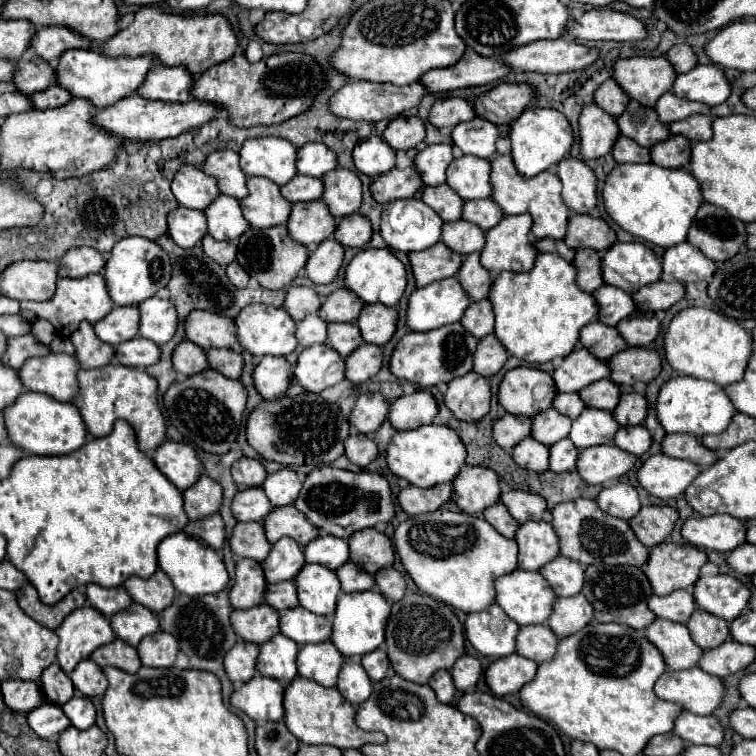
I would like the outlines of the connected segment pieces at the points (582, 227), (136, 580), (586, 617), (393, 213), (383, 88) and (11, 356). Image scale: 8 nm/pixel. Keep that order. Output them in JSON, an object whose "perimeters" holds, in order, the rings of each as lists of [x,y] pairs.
{"perimeters":[[[[571,214],[567,234],[563,240],[573,250],[577,248],[607,250],[613,244],[607,222],[601,218],[593,218],[589,214]]],[[[157,570],[151,578],[131,576],[123,586],[133,602],[139,602],[153,612],[161,612],[175,598],[175,588],[163,570]]],[[[577,594],[571,598],[557,598],[547,624],[559,638],[565,638],[569,634],[575,634],[579,628],[587,626],[591,618],[591,604],[587,604],[587,598],[583,594]]],[[[420,199],[397,200],[383,206],[381,214],[381,236],[385,244],[401,252],[422,251],[439,242],[443,220]]],[[[351,80],[331,98],[331,112],[335,112],[341,118],[377,122],[383,118],[395,118],[401,112],[419,106],[419,102],[427,94],[429,92],[421,82],[407,84],[407,86],[395,86],[395,84],[379,84],[379,82],[367,82],[367,80]]],[[[25,334],[25,336],[15,336],[15,338],[9,338],[7,340],[7,352],[3,354],[1,362],[13,370],[21,368],[21,364],[27,360],[27,358],[33,358],[33,356],[47,356],[49,354],[49,348],[41,342],[37,342],[31,334]]]]}

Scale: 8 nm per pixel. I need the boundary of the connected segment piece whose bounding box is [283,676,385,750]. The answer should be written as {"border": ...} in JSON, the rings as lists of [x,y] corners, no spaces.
{"border":[[[295,678],[287,688],[285,688],[285,700],[283,700],[283,706],[285,706],[285,724],[287,728],[293,732],[293,736],[303,742],[303,744],[331,744],[331,742],[347,742],[349,746],[343,746],[341,750],[345,748],[361,748],[363,744],[383,744],[385,742],[385,736],[379,734],[379,732],[365,732],[361,728],[357,728],[355,724],[355,708],[339,694],[337,688],[323,688],[319,686],[317,682],[313,680],[307,680],[307,678]]]}

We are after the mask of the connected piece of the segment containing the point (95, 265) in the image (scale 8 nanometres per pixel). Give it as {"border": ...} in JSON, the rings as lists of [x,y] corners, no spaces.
{"border":[[[71,248],[67,254],[59,260],[59,276],[63,278],[83,278],[93,272],[101,272],[105,264],[105,258],[95,252],[93,248]]]}

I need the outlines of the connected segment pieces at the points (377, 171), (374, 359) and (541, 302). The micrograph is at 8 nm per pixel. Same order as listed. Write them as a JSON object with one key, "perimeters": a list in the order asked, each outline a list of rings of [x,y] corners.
{"perimeters":[[[[371,136],[353,148],[353,162],[361,174],[381,176],[395,166],[395,152],[379,136]]],[[[363,342],[357,350],[353,350],[345,358],[345,378],[353,386],[359,386],[379,372],[381,362],[383,362],[383,348]]],[[[539,254],[529,272],[501,272],[493,278],[487,300],[495,312],[495,336],[507,352],[529,364],[565,358],[579,340],[579,330],[597,316],[597,302],[575,284],[575,268],[559,254]]]]}

